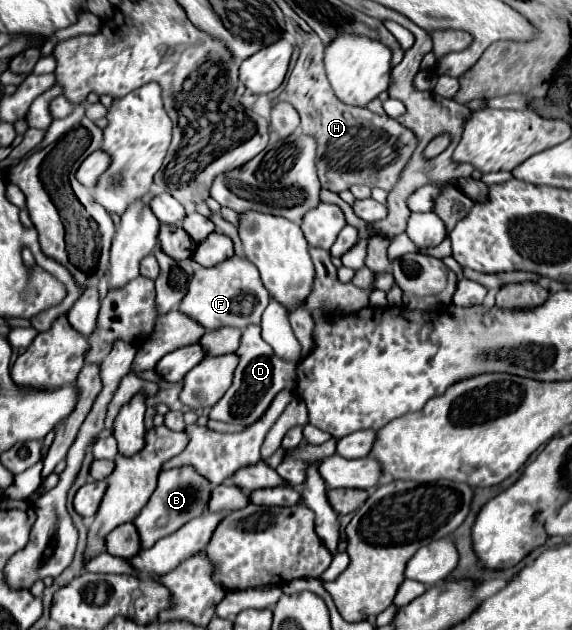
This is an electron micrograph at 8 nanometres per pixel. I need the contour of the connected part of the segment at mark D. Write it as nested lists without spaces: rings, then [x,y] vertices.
[[[247,326],[243,330],[237,354],[239,354],[241,360],[239,360],[239,366],[235,370],[233,384],[223,394],[223,398],[211,408],[209,418],[229,422],[229,424],[237,424],[237,426],[249,426],[257,418],[261,418],[261,414],[265,414],[265,410],[269,408],[269,404],[277,396],[277,392],[295,386],[297,362],[289,362],[289,360],[275,356],[273,348],[261,338],[259,326]]]

